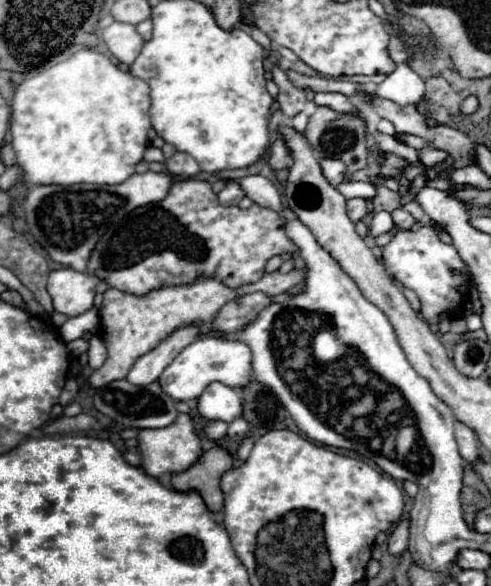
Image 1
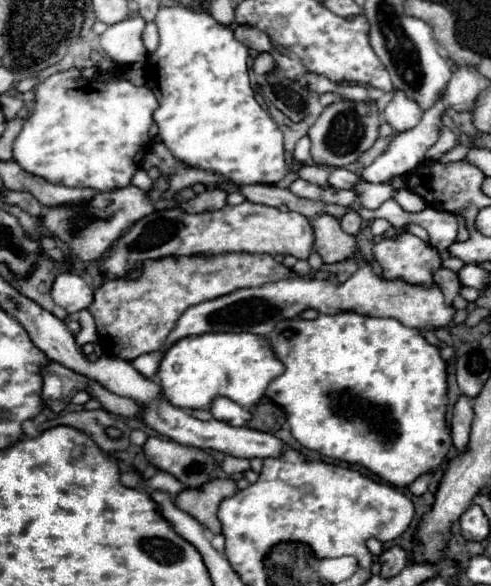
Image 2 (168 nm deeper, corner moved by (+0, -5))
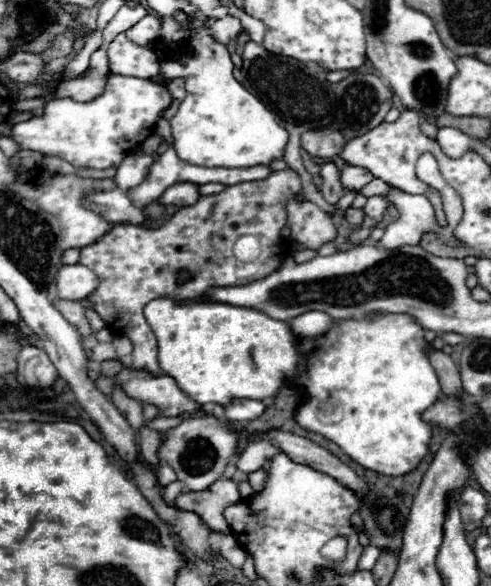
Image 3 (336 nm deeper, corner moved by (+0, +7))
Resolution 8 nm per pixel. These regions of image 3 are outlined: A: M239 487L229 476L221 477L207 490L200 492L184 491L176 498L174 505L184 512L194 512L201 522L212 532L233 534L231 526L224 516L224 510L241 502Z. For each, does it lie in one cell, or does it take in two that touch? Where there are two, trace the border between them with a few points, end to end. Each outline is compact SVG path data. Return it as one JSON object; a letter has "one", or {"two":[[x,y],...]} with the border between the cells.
{"A":"one"}

